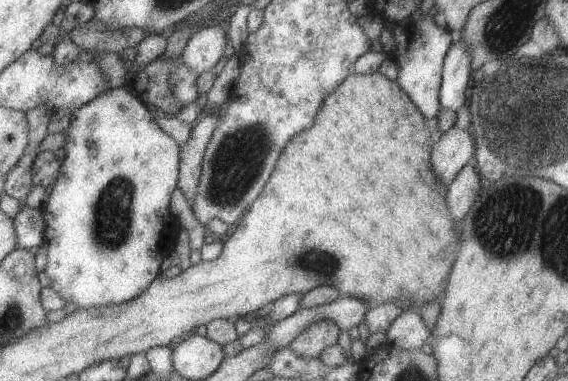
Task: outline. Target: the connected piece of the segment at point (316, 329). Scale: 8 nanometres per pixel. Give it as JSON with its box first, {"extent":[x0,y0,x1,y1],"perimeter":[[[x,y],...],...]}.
{"extent":[290,320,342,359],"perimeter":[[[320,320],[300,332],[291,342],[290,349],[304,359],[319,359],[328,346],[337,344],[342,330],[330,320]]]}

